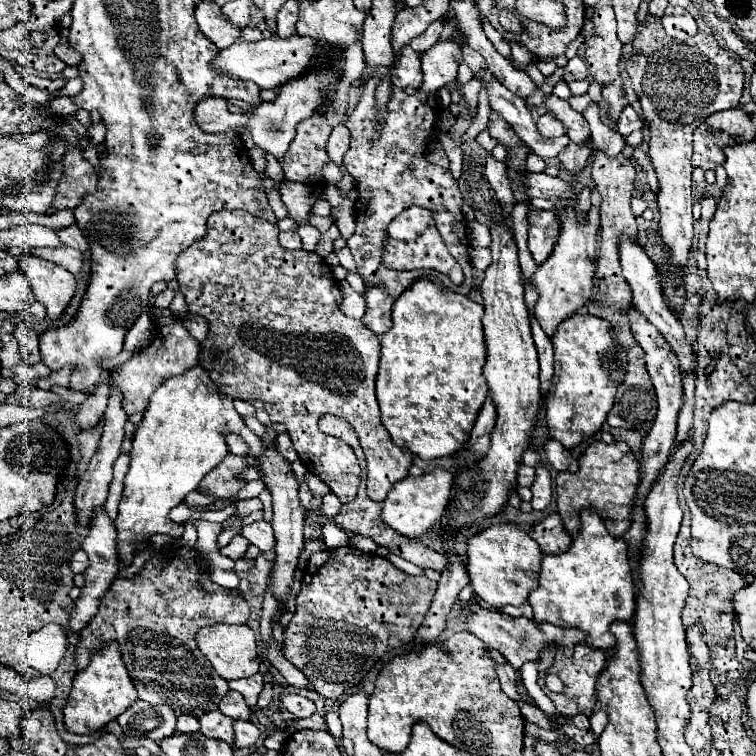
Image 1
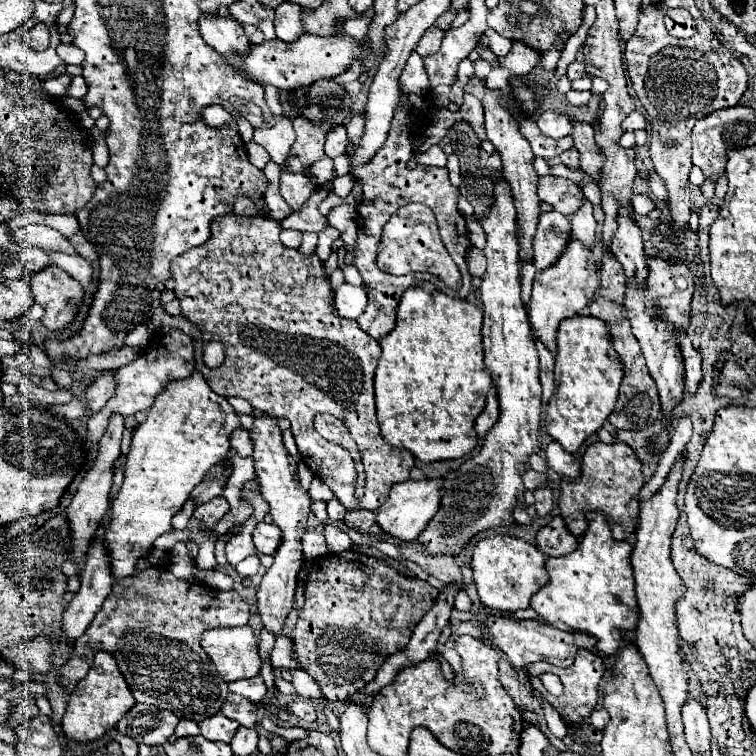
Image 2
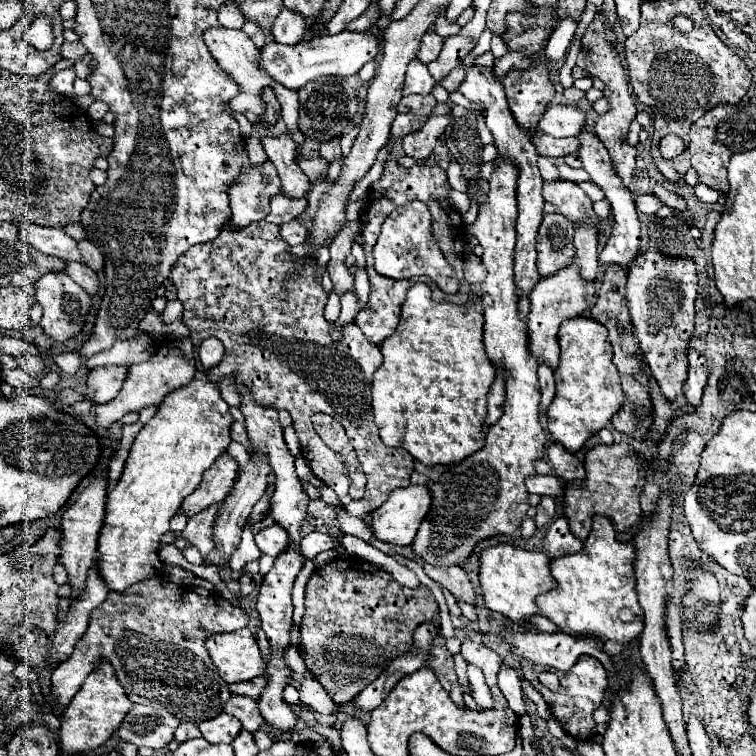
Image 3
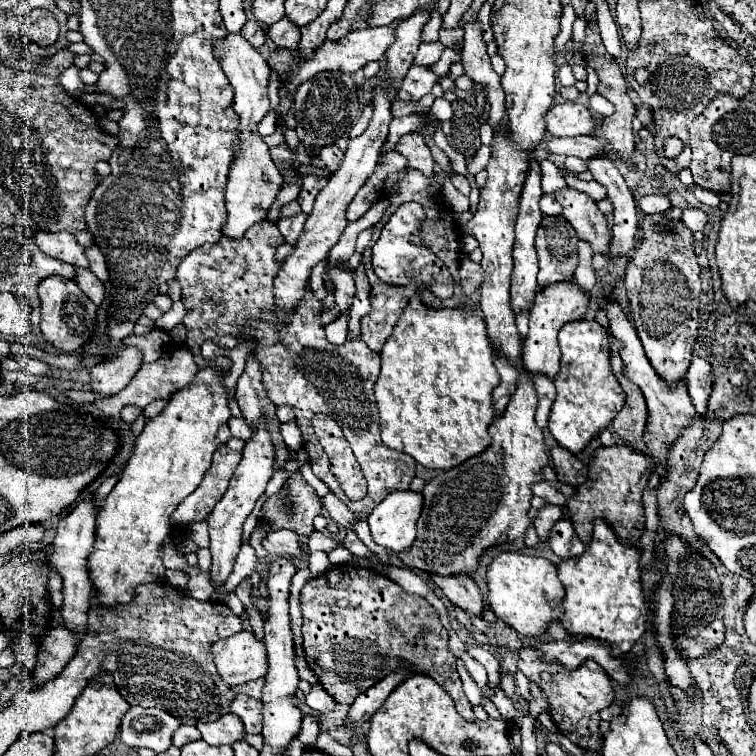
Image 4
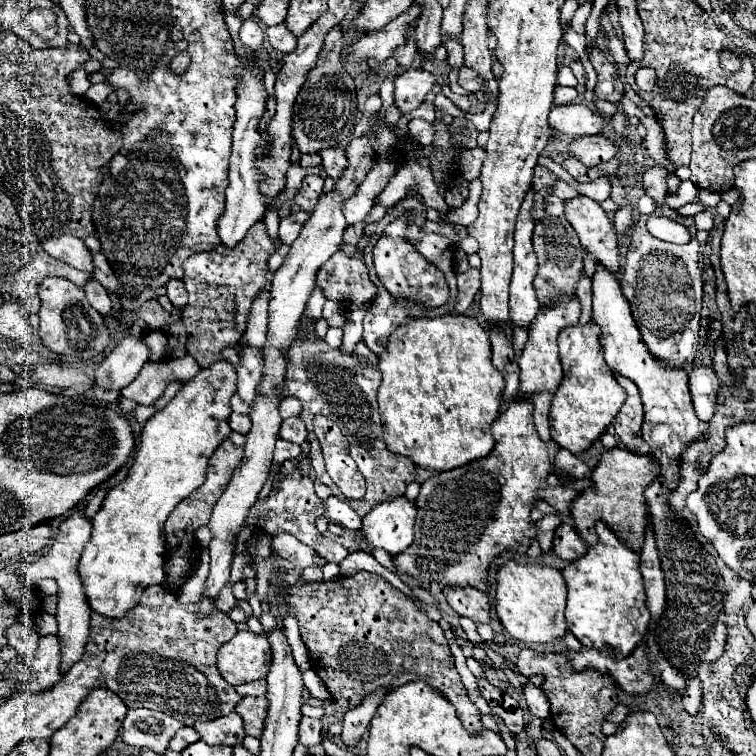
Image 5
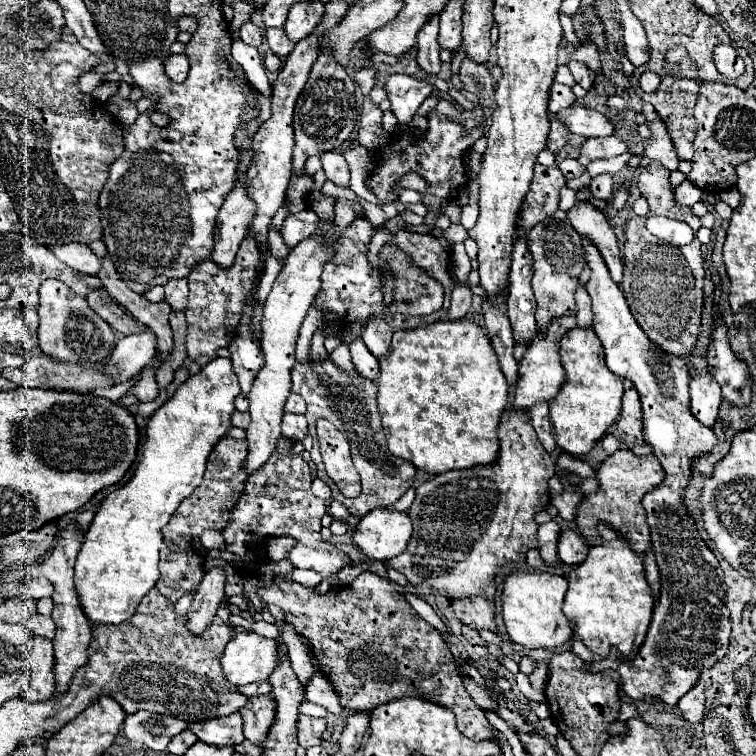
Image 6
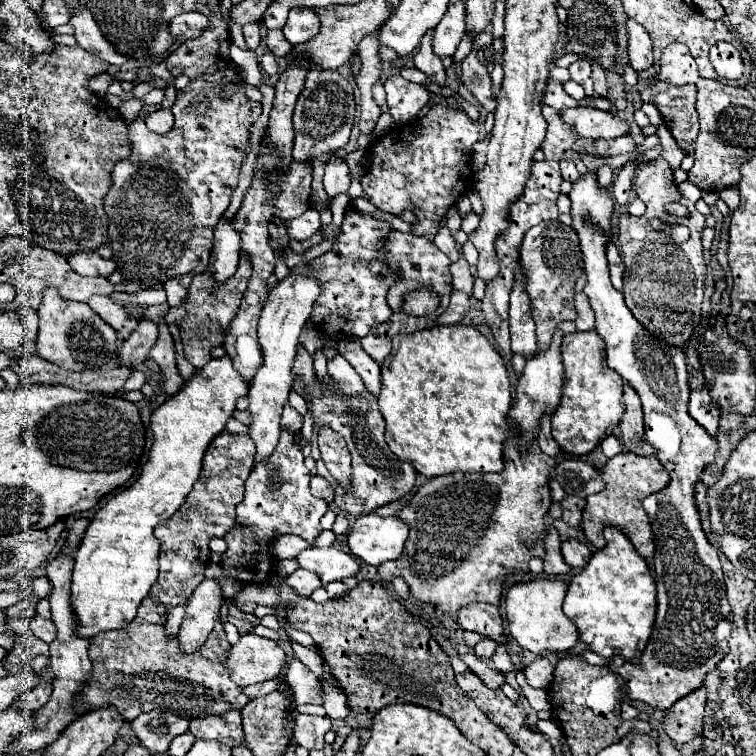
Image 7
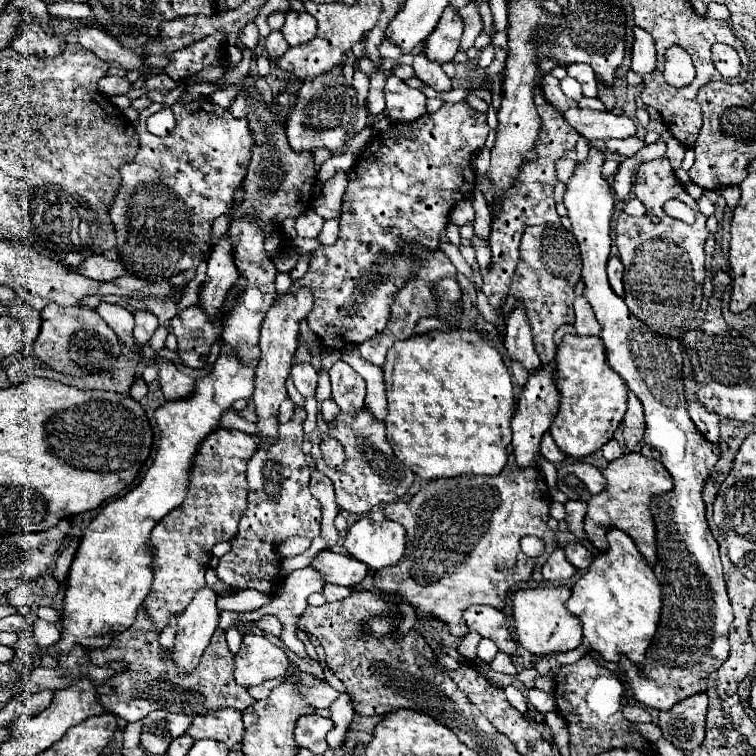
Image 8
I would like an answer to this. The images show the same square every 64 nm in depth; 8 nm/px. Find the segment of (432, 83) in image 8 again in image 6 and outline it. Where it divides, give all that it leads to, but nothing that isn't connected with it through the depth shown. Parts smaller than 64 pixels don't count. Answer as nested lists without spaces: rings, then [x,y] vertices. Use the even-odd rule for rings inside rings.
[[[434,16],[424,28],[422,32],[418,32],[418,56],[416,62],[422,70],[430,72],[430,74],[438,74],[440,72],[440,58],[438,58],[438,16]]]

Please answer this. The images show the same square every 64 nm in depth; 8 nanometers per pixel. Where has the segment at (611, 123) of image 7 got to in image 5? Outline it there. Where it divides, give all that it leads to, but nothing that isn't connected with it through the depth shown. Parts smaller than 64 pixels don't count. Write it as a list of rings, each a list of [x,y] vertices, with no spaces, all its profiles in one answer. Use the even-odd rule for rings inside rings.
[[[566,104],[552,108],[550,128],[566,136],[594,136],[602,134],[604,118],[584,104]]]

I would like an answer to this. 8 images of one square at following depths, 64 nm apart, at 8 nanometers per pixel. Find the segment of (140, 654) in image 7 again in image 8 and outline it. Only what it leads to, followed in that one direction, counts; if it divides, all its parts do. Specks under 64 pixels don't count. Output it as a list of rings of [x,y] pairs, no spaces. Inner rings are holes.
[[[140,608],[134,626],[126,632],[116,634],[114,640],[110,642],[110,648],[100,648],[90,652],[90,660],[96,666],[106,666],[112,660],[120,660],[120,662],[126,662],[130,668],[126,672],[114,674],[106,684],[96,688],[100,704],[108,712],[124,718],[126,722],[136,722],[154,710],[168,710],[168,712],[182,712],[182,714],[196,716],[196,714],[206,714],[206,712],[228,708],[228,706],[242,712],[256,702],[248,694],[248,690],[234,680],[232,676],[234,656],[228,650],[226,638],[220,632],[212,636],[210,646],[204,650],[202,660],[192,674],[178,672],[174,662],[170,660],[170,650],[162,652],[158,644],[158,634],[160,632],[154,630],[144,608]]]

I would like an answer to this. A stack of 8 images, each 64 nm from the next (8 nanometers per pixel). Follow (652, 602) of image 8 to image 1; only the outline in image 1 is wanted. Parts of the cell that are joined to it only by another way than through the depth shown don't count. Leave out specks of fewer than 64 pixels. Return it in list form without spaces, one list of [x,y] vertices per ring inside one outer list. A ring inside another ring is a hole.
[[[584,509],[580,512],[581,529],[572,542],[572,548],[560,556],[548,554],[542,558],[540,586],[530,592],[528,604],[534,610],[536,622],[550,622],[554,626],[572,626],[588,636],[602,636],[608,632],[612,622],[632,622],[636,612],[636,596],[634,596],[634,574],[628,558],[628,544],[624,538],[614,538],[608,534],[604,520],[594,511]]]

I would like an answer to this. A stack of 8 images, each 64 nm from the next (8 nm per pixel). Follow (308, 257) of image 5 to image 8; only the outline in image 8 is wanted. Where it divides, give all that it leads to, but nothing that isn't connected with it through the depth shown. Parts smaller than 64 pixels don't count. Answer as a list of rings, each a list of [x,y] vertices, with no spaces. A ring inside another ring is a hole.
[[[302,288],[296,294],[286,294],[278,302],[274,302],[262,322],[260,328],[260,362],[256,368],[256,388],[254,388],[254,402],[256,402],[256,414],[258,414],[258,440],[274,442],[278,436],[278,408],[280,402],[286,398],[286,378],[292,368],[292,356],[296,352],[296,338],[298,338],[298,322],[306,318],[310,312],[312,294],[308,288]],[[206,586],[194,596],[190,608],[186,608],[178,618],[176,640],[170,658],[174,660],[176,666],[180,666],[182,674],[190,674],[198,666],[202,652],[210,644],[216,626],[218,626],[216,592]]]

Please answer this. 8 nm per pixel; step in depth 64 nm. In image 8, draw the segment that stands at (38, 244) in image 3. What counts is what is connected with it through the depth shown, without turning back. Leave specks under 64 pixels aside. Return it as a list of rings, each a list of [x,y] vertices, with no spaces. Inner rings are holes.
[[[104,254],[88,258],[76,270],[82,276],[88,276],[88,278],[94,278],[94,280],[100,280],[100,282],[112,282],[112,280],[116,280],[116,278],[126,274],[126,268],[120,262],[108,260]]]

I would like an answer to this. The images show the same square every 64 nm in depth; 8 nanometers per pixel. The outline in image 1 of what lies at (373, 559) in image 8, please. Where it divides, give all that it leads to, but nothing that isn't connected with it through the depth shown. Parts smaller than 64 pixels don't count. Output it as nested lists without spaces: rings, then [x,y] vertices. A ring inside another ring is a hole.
[[[434,470],[418,478],[408,476],[402,482],[394,484],[394,488],[388,492],[382,504],[380,520],[406,538],[420,538],[424,532],[430,530],[430,526],[438,520],[438,516],[444,514],[446,504],[450,500],[450,486],[452,486],[452,474],[446,470]]]

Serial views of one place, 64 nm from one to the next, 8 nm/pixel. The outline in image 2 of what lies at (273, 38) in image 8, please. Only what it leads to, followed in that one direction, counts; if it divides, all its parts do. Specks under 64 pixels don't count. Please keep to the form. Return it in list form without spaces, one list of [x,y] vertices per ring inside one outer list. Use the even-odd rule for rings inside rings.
[[[282,2],[276,8],[276,38],[282,42],[290,42],[290,40],[298,40],[298,36],[302,36],[302,8],[298,8],[298,4],[290,4],[290,2]]]

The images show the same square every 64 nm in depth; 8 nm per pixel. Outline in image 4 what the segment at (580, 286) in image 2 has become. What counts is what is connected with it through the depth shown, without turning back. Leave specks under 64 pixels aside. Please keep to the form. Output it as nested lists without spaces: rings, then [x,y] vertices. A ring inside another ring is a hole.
[[[560,282],[536,294],[536,304],[530,310],[530,332],[522,346],[522,364],[526,364],[526,372],[530,372],[530,376],[544,374],[544,376],[556,378],[556,374],[560,372],[560,348],[556,340],[558,330],[566,322],[584,318],[588,302],[590,302],[588,294],[584,294],[578,288],[578,284],[572,284],[572,282]]]

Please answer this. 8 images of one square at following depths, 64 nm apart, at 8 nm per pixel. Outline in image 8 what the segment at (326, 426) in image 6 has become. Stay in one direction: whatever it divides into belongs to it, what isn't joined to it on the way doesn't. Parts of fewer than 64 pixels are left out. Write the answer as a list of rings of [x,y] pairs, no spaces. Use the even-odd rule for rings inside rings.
[[[324,438],[322,440],[322,454],[324,454],[324,460],[330,468],[342,468],[344,464],[344,450],[342,446],[332,440],[332,438]]]

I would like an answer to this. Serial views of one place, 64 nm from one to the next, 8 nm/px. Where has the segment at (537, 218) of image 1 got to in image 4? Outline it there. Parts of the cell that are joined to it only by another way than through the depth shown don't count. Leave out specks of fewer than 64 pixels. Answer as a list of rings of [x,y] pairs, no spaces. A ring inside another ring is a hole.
[[[548,216],[542,220],[536,232],[538,250],[538,288],[546,284],[558,284],[562,280],[574,280],[574,270],[578,266],[578,236],[570,222],[564,218]]]

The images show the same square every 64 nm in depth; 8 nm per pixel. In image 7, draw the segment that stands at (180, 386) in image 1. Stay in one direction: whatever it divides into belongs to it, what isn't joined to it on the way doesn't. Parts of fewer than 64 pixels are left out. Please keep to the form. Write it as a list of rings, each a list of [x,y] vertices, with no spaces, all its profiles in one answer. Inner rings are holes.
[[[224,356],[224,358],[210,360],[210,362],[208,362],[198,374],[194,374],[194,376],[182,386],[182,390],[180,390],[178,394],[166,398],[166,402],[160,404],[160,406],[154,410],[154,414],[152,414],[154,444],[152,444],[152,450],[150,450],[148,462],[146,462],[144,468],[142,468],[140,478],[138,478],[130,488],[126,488],[126,490],[122,490],[120,494],[116,494],[114,498],[110,498],[110,500],[108,500],[108,502],[106,502],[106,504],[94,514],[94,518],[90,520],[90,526],[88,526],[86,532],[84,532],[84,538],[82,538],[78,550],[74,552],[74,570],[72,570],[72,592],[70,592],[70,604],[72,604],[72,612],[74,612],[74,616],[76,616],[76,622],[78,622],[78,626],[80,626],[80,630],[78,630],[78,636],[80,636],[80,638],[88,638],[88,640],[92,640],[96,634],[106,632],[106,630],[120,630],[120,628],[124,628],[128,622],[132,622],[132,620],[136,618],[136,608],[138,608],[140,602],[148,596],[152,584],[154,584],[156,578],[158,578],[158,552],[160,552],[160,542],[154,538],[154,528],[156,528],[162,520],[170,518],[170,516],[178,510],[180,504],[184,504],[184,500],[186,500],[186,496],[190,494],[194,482],[198,480],[198,474],[200,474],[200,468],[202,468],[202,456],[204,456],[208,444],[212,442],[214,436],[218,436],[218,434],[226,428],[228,418],[230,418],[232,412],[236,410],[236,400],[238,400],[240,396],[246,396],[246,392],[250,392],[250,380],[246,380],[246,378],[244,378],[244,376],[232,366],[230,356]]]

